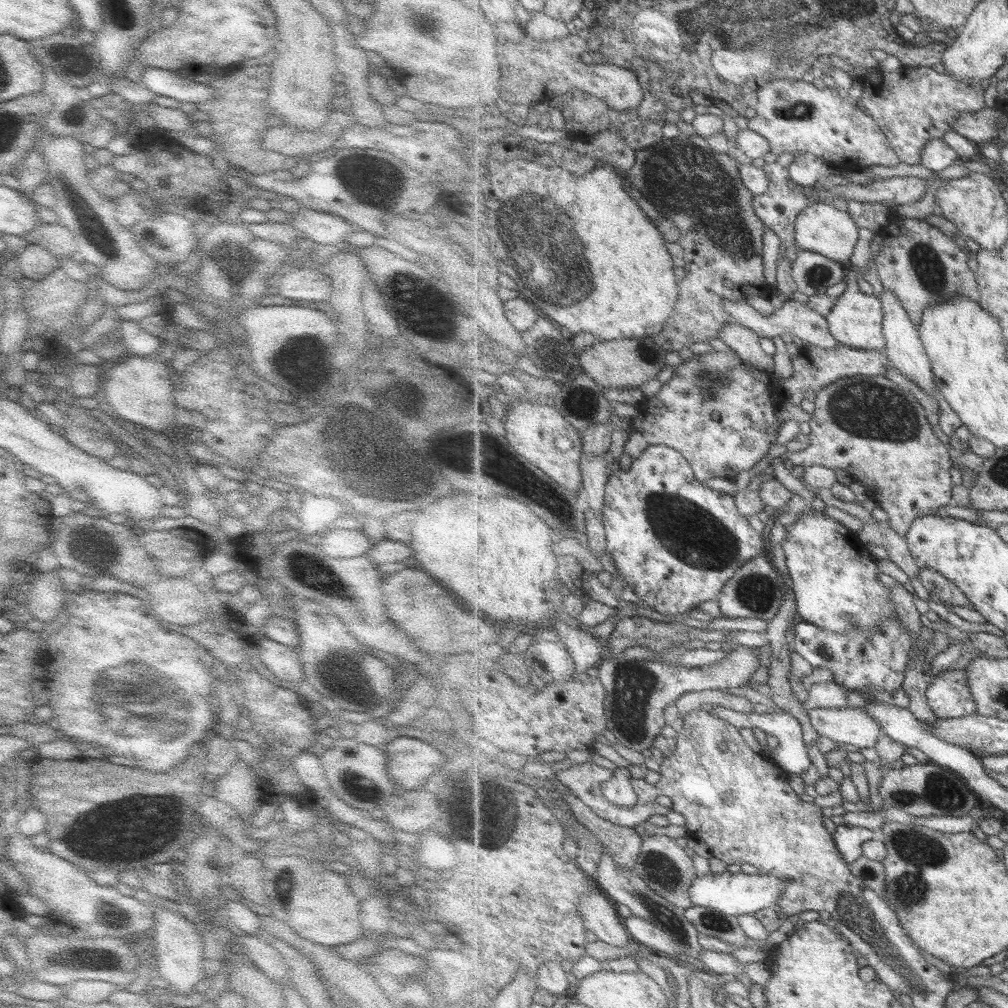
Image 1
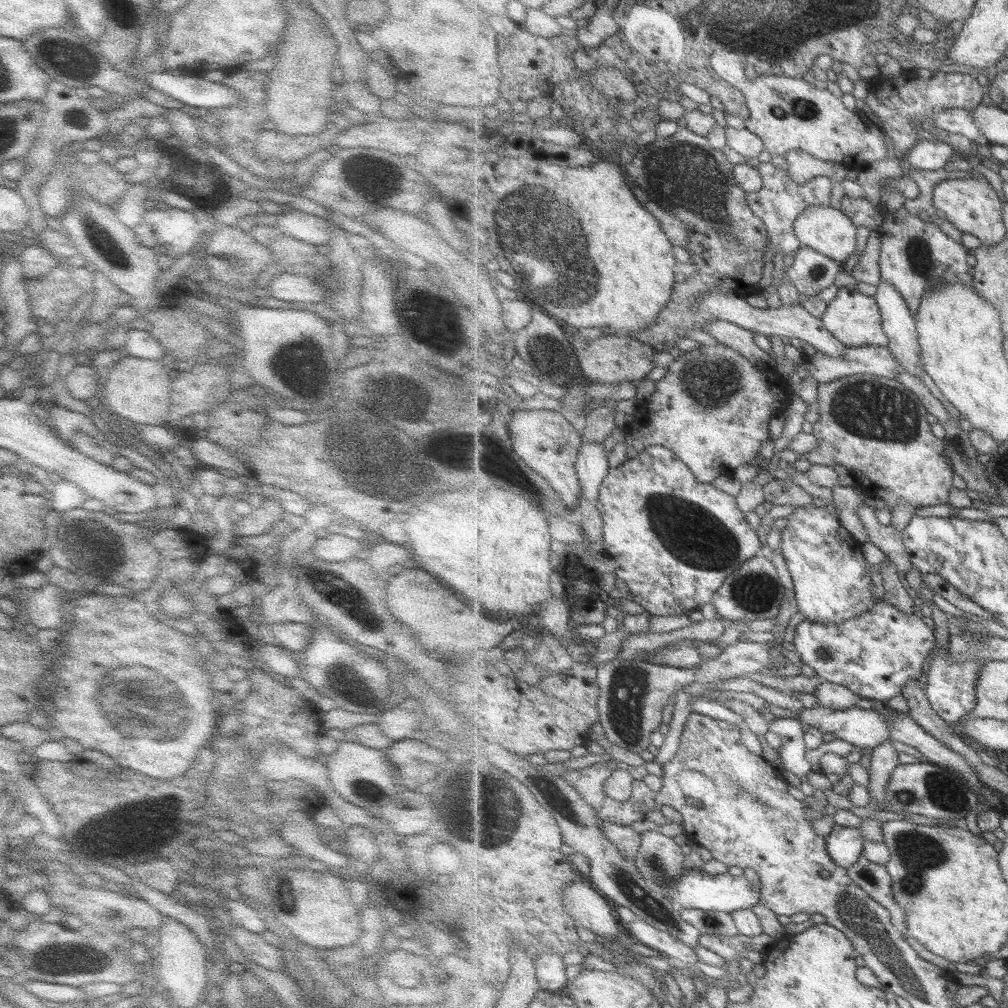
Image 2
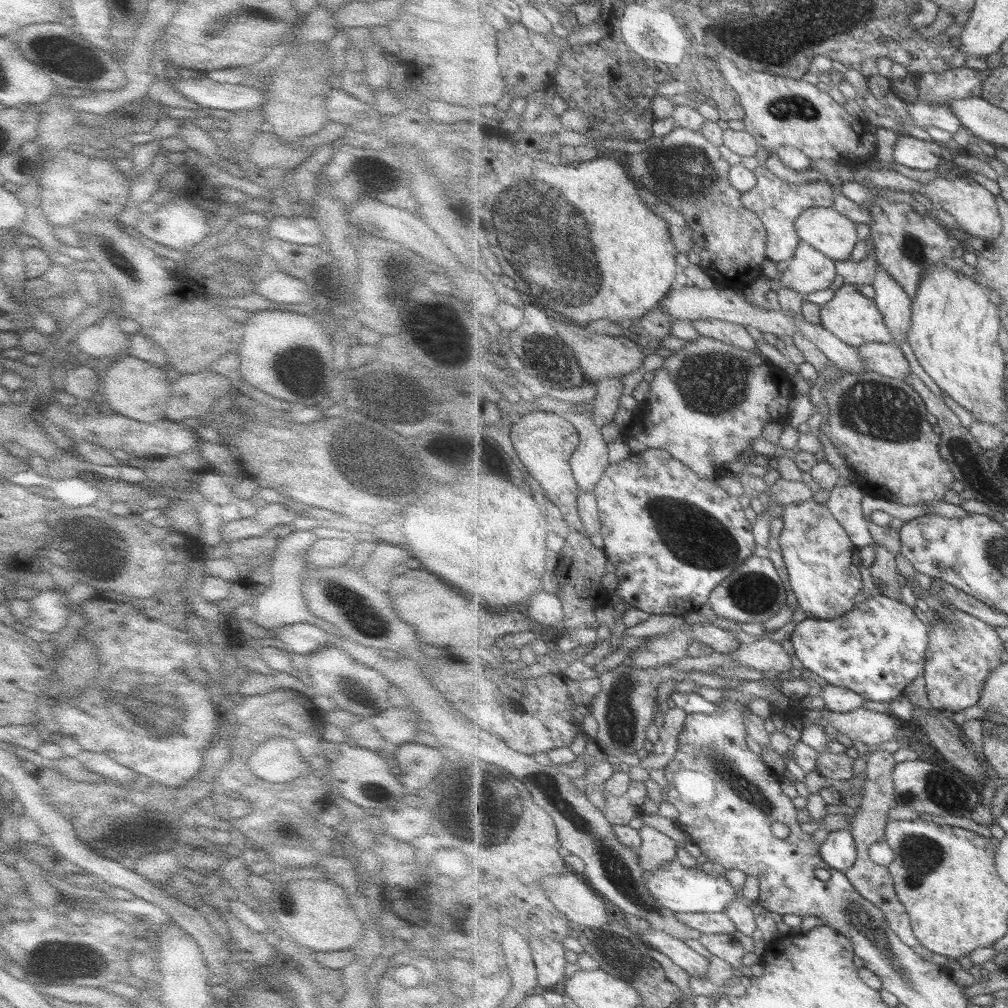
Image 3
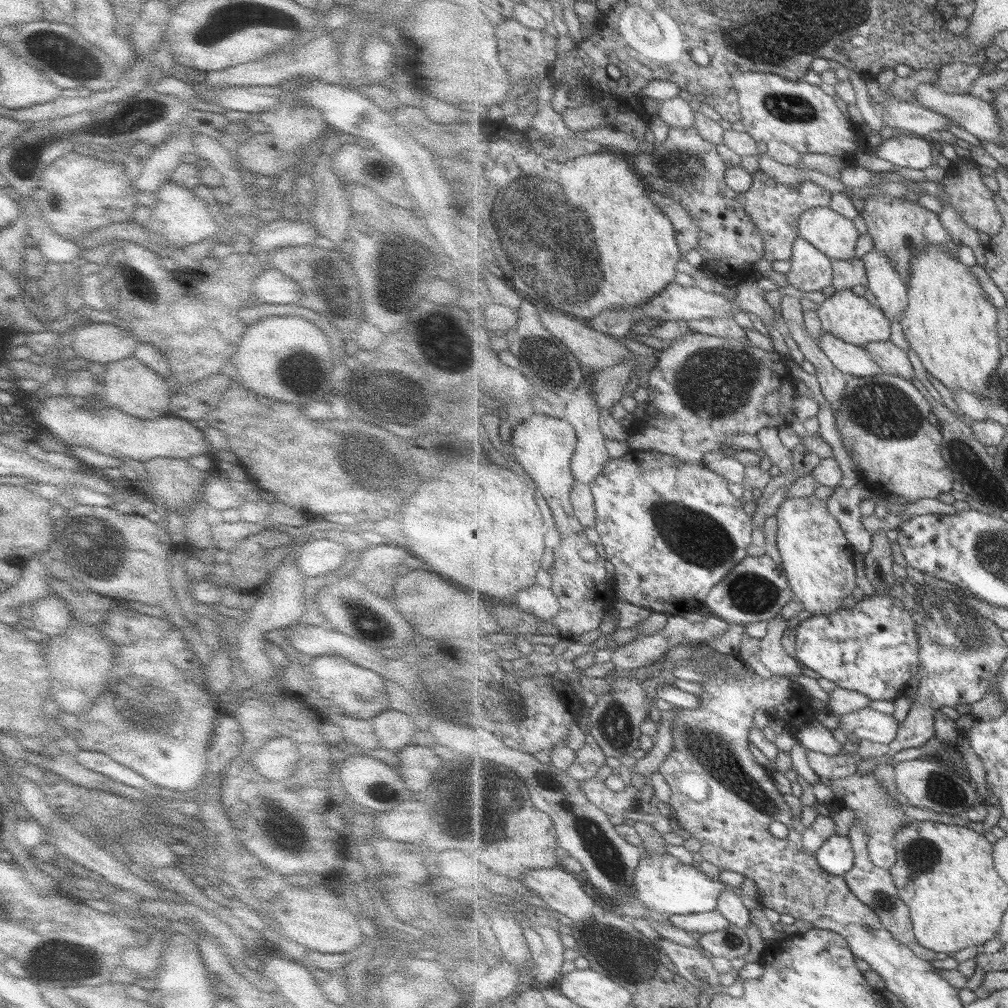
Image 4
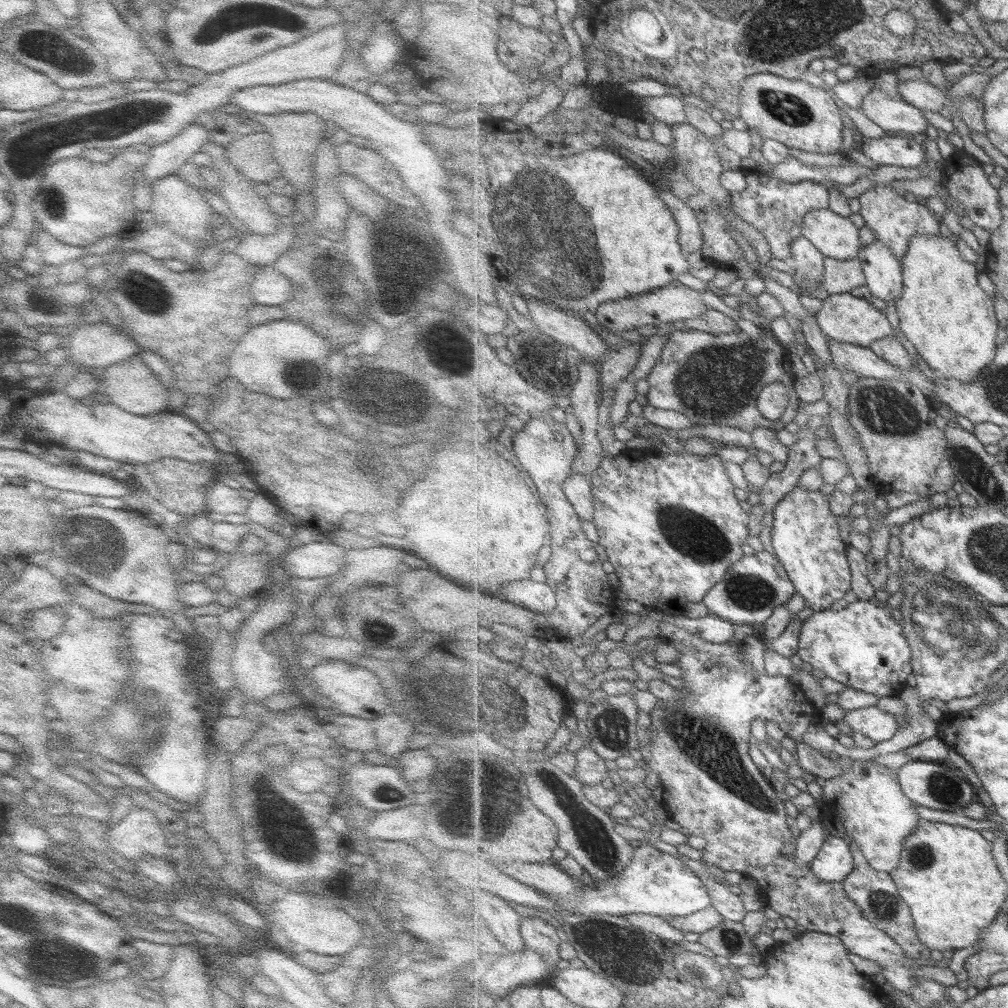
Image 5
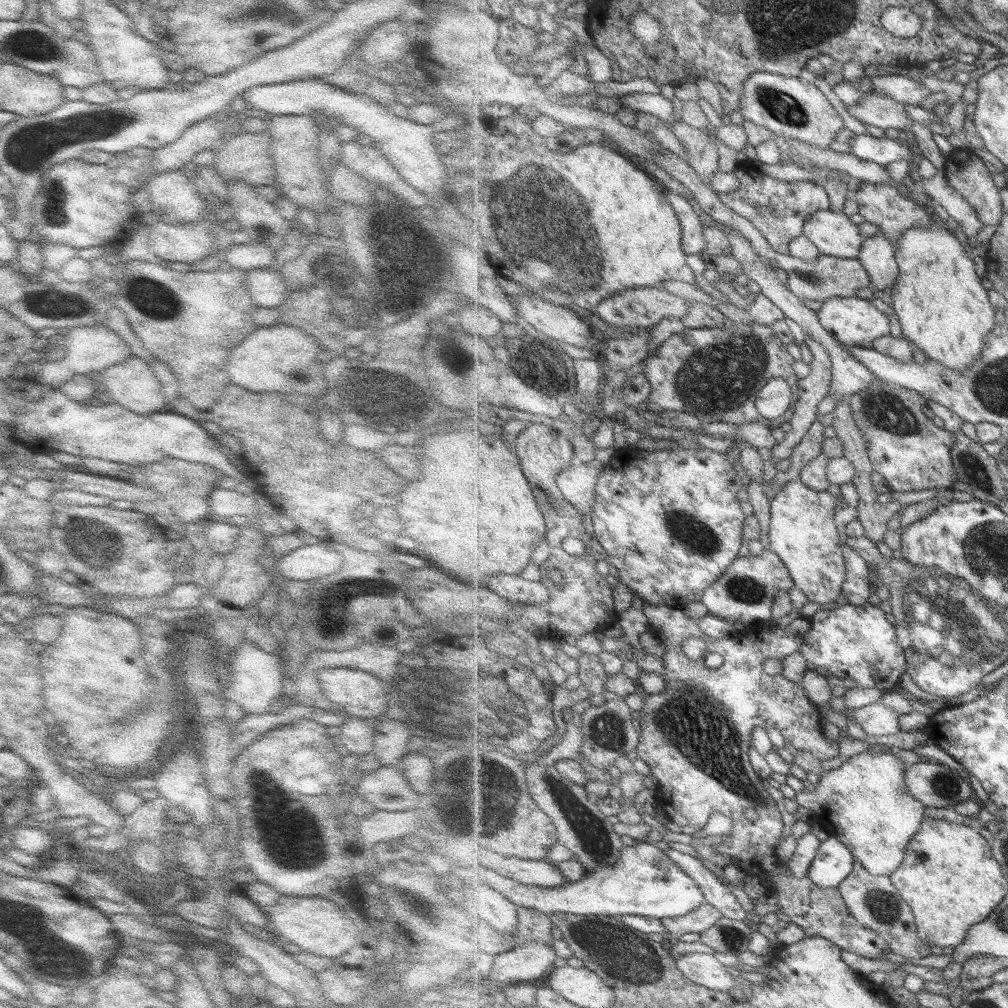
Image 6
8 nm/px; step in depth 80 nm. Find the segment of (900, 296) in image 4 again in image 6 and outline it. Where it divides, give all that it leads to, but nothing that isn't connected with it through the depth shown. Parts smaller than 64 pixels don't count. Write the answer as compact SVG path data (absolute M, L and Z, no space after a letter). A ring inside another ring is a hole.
M880 233L867 237L858 259L868 270L873 292L893 290L900 275L900 268L896 259L896 248L888 238Z

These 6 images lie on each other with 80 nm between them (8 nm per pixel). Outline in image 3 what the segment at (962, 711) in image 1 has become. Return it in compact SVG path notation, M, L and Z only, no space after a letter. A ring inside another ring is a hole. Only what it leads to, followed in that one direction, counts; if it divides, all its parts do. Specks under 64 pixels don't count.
M903 582L901 588L904 602L910 605L916 616L932 630L923 676L928 700L932 708L953 720L958 712L979 704L987 677L1005 661L1003 640L997 636L997 630L991 624L955 608L946 597L943 598L948 603L947 607L936 605L928 594L929 589L923 589L924 599L917 599L915 595L921 592L919 588L925 588L925 584Z

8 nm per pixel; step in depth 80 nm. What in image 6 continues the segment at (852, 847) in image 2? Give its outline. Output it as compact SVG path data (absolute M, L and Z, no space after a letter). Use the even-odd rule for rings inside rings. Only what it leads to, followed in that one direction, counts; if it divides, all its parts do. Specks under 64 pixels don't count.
M827 837L811 863L808 877L823 888L837 888L854 869L856 858L837 837Z

